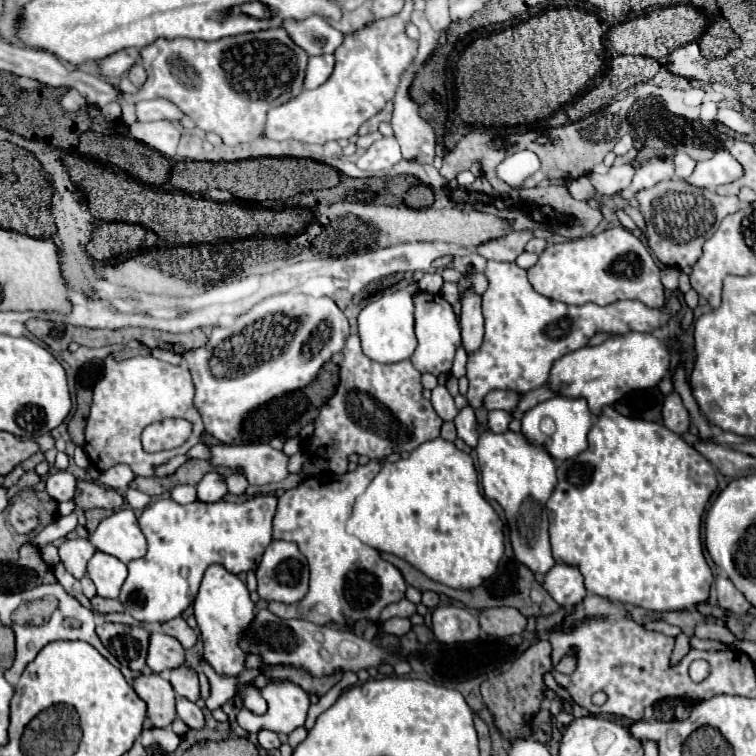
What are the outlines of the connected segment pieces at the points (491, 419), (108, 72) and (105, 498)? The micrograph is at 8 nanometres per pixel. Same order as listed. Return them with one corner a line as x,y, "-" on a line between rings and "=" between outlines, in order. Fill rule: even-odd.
492,411
488,415
488,429
492,433
506,433
510,419
512,419
512,415
506,411
=
130,47
130,49
122,49
102,61
98,61
98,65
100,65
104,77
120,77
126,71
130,71
130,67
138,61
140,61
140,49
=
78,481
74,501
80,509
94,509
94,507
120,509
124,505
124,497
116,489
102,487
94,481

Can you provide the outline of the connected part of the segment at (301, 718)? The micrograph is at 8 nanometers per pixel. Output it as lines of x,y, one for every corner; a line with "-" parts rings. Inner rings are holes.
290,681
268,685
262,689
262,697
268,701
268,711
264,715
254,715
246,709
240,709
236,721
242,729
246,729
248,733
272,729
280,735
288,735
296,727
304,725
310,699
300,685

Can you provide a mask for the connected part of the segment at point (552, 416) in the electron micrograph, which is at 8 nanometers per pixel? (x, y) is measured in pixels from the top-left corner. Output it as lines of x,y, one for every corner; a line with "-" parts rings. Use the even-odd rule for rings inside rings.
552,397
548,401
542,401
536,407
528,409
520,421
522,421
520,433
528,439
528,443
542,447
556,461
572,459
578,453
586,451
586,447
588,447
586,437
588,437
588,431
592,427
592,413
590,413
584,399

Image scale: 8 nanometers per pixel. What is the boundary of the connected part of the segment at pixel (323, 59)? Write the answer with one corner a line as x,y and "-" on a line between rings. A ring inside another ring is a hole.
318,55
310,57
308,69
306,69
306,79
304,79
304,89
314,89
330,77
334,71
334,55

